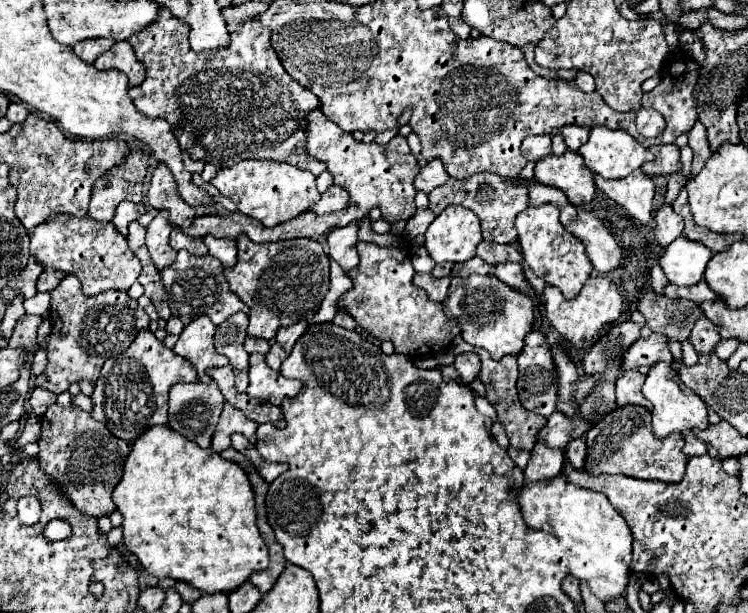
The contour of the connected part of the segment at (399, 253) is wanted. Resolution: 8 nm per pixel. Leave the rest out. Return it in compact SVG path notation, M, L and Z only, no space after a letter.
M358 244L360 266L348 276L352 278L352 290L344 292L338 300L338 310L350 314L358 326L370 332L372 338L380 342L390 340L396 348L396 354L404 356L422 356L422 354L438 354L446 350L452 340L460 334L460 328L454 320L450 320L442 304L430 302L426 290L416 288L412 284L412 276L416 270L412 268L410 248L408 246L390 246L380 248L376 244Z

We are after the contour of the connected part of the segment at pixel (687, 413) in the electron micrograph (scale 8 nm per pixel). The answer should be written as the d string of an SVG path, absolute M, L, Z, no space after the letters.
M654 364L644 382L644 396L652 402L652 432L658 438L666 438L672 432L686 432L686 430L702 430L708 428L708 410L700 396L696 396L690 388L686 388L678 380L678 372L672 370L670 364Z

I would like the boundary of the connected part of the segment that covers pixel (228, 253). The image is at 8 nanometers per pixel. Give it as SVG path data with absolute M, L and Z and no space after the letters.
M206 236L204 242L210 248L210 256L218 258L224 268L232 268L236 264L238 248L236 248L234 240L220 240L220 238L214 238L214 236Z

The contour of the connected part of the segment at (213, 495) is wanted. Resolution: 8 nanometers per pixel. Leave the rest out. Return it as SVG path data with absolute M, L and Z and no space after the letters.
M154 426L144 432L126 458L124 476L114 488L114 504L124 516L124 544L136 554L142 566L156 578L188 582L200 592L234 592L254 572L268 568L268 548L256 526L254 492L246 472L220 458L214 450L202 450L168 426Z

